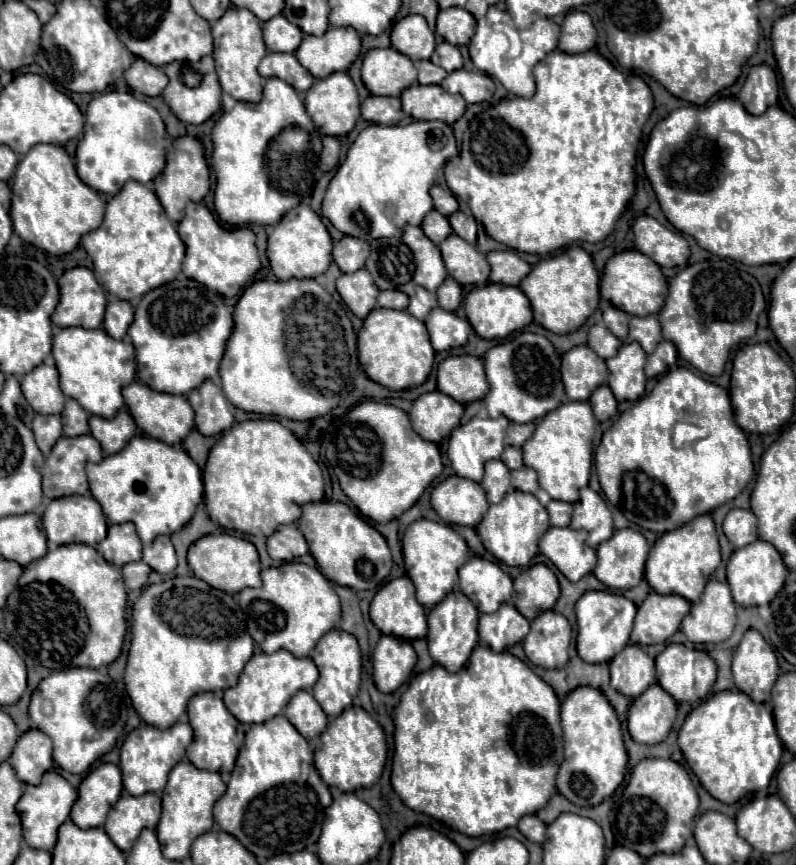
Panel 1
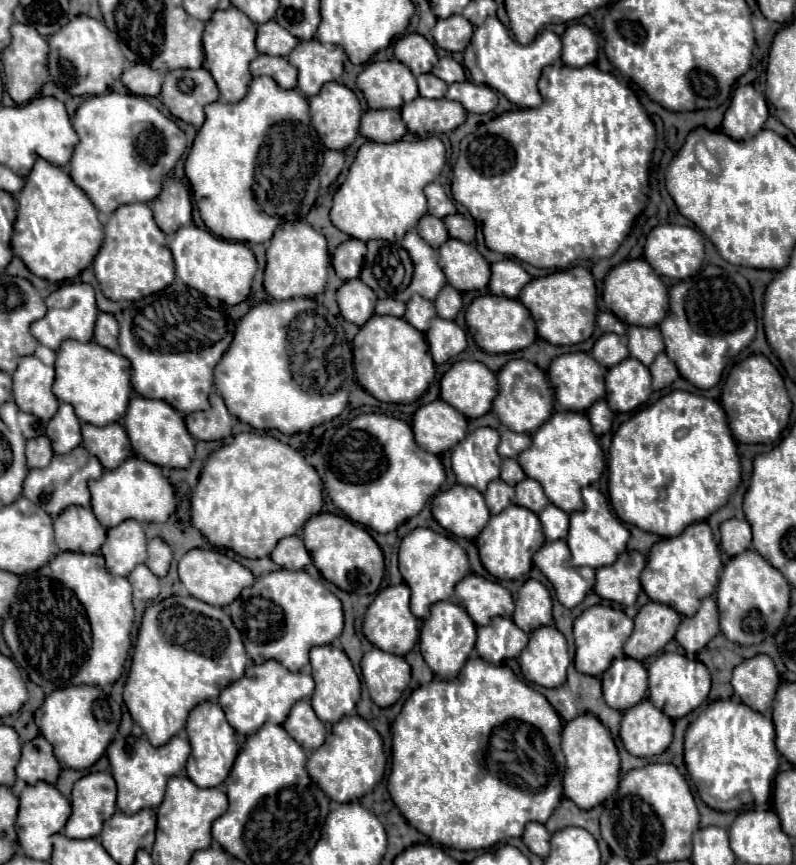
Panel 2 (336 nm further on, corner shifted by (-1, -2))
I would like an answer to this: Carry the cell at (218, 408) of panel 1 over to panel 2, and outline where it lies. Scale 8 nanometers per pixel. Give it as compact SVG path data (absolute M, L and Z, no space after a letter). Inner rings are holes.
M219 394L209 396L211 408L205 412L193 412L185 416L189 434L195 440L221 440L231 436L231 414Z

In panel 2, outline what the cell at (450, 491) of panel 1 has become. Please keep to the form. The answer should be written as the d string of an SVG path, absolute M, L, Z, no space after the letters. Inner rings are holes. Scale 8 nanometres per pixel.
M455 484L453 488L437 494L431 502L433 518L447 532L475 540L489 522L489 508L477 488Z

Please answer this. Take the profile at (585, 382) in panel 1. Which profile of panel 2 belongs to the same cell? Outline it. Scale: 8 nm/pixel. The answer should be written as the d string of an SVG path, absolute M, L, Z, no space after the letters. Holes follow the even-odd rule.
M571 352L571 354L553 358L553 362L549 364L549 370L547 370L547 378L549 378L549 384L555 390L555 398L563 410L585 412L589 406L593 406L593 402L605 398L605 372L607 370L601 364L597 364L593 356L589 356L585 352Z

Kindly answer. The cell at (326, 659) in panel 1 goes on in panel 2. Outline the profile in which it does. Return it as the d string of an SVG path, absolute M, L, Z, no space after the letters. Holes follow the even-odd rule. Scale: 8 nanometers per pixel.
M319 646L311 650L311 668L313 668L313 680L315 680L315 692L311 698L311 706L317 714L317 718L321 718L321 722L337 722L343 716L351 714L355 710L355 704L359 700L361 694L361 684L359 684L359 676L355 674L349 658L345 656L345 652L341 648L335 646Z

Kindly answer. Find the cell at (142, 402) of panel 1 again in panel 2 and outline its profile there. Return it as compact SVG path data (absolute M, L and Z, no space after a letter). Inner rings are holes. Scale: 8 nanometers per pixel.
M133 396L125 414L125 430L131 442L131 448L139 458L153 462L155 466L169 468L187 468L195 454L195 440L187 432L179 412L163 400L149 400L143 396Z

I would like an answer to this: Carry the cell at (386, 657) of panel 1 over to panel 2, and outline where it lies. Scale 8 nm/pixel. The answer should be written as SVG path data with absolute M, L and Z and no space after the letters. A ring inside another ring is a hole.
M371 648L363 654L361 674L371 700L381 708L393 706L411 680L411 668L405 658L379 648Z

